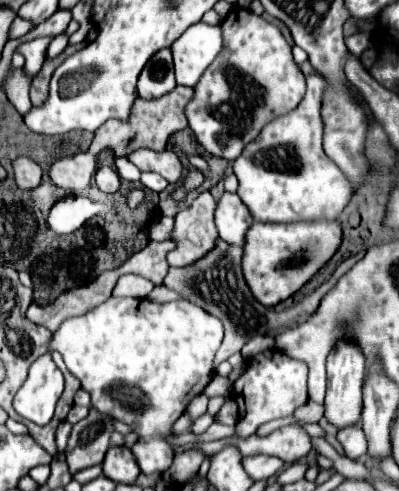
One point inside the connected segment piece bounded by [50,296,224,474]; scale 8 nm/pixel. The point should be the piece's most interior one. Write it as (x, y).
(142, 362)

